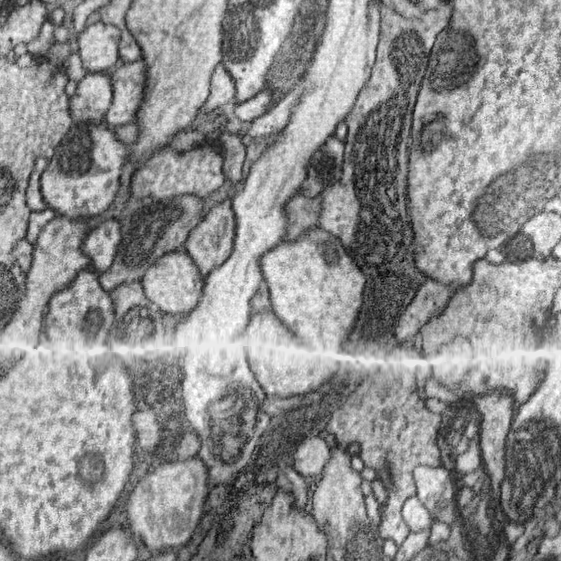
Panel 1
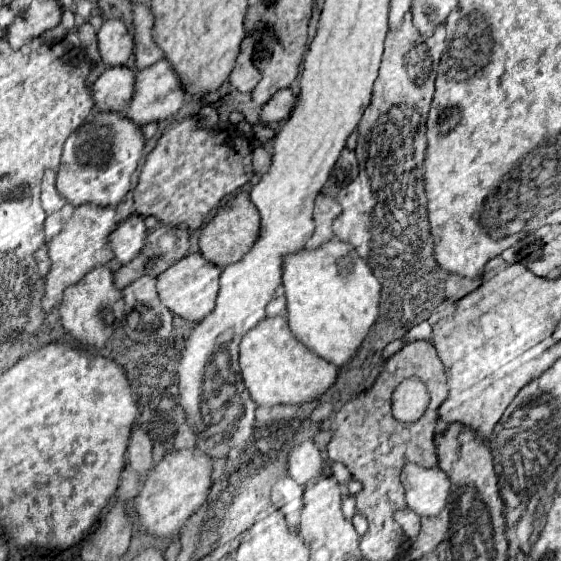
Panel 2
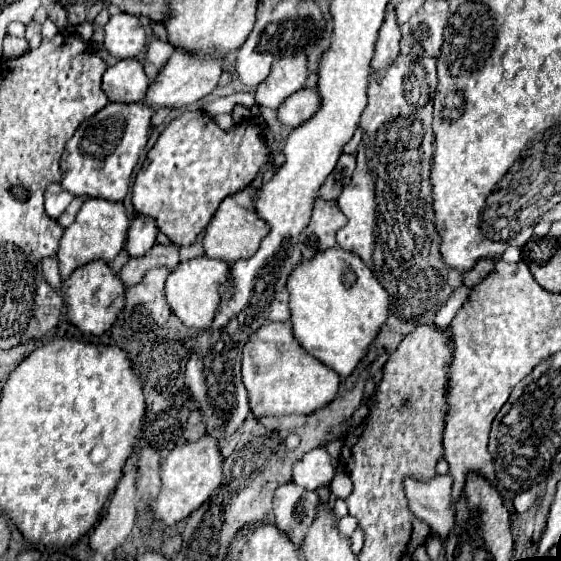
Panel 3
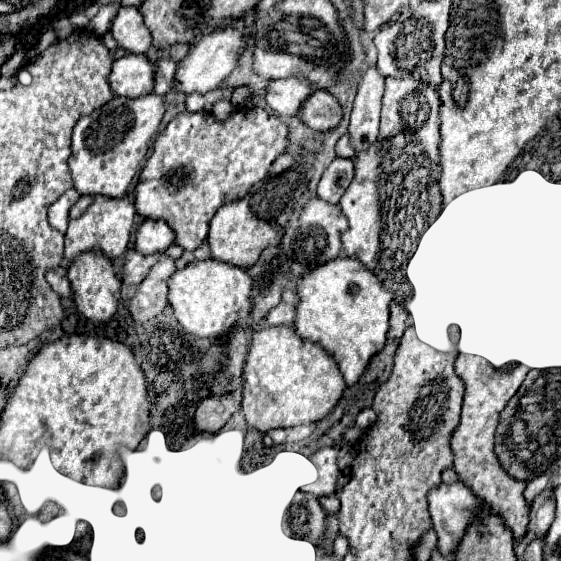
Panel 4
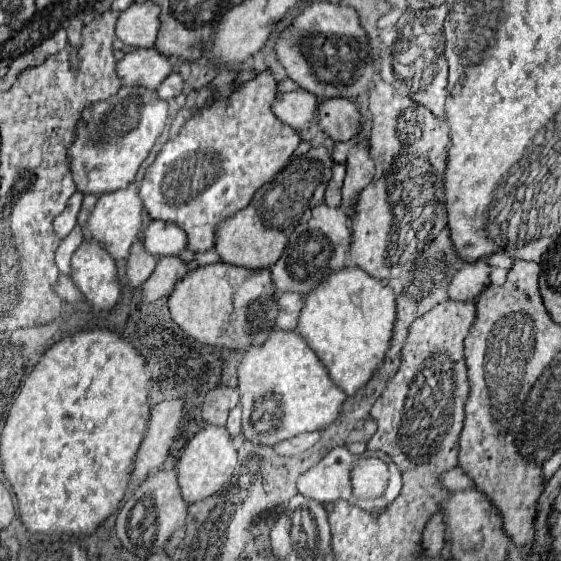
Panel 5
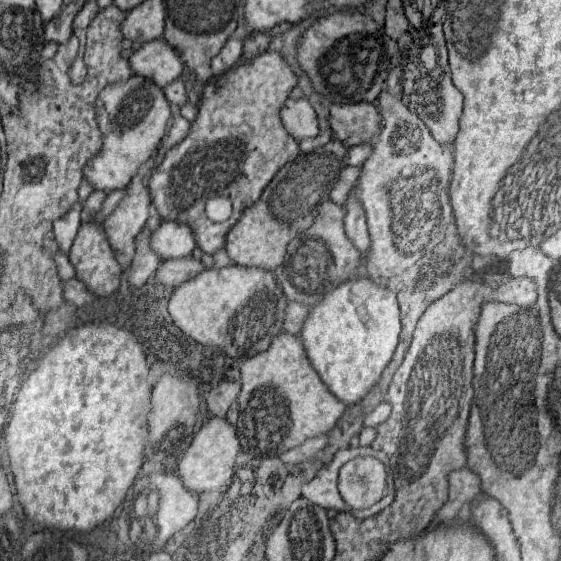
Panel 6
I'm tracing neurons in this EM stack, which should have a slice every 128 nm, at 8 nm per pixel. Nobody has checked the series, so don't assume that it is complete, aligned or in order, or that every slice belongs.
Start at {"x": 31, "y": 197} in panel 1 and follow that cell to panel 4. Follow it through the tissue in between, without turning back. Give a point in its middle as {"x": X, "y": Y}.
{"x": 59, "y": 213}

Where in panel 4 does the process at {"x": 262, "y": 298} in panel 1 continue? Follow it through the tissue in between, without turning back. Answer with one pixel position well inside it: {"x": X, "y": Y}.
{"x": 284, "y": 314}

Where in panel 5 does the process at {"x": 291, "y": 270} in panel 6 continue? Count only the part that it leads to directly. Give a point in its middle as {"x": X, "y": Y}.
{"x": 321, "y": 247}

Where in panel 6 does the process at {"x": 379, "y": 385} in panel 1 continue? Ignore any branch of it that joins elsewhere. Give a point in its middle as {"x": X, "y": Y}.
{"x": 431, "y": 398}

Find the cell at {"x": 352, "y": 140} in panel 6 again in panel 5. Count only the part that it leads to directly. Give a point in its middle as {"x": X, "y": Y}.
{"x": 340, "y": 119}

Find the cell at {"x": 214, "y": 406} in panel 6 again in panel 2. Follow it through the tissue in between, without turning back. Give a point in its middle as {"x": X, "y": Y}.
{"x": 186, "y": 438}

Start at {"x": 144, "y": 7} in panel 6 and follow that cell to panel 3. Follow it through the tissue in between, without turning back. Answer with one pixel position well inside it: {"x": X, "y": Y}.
{"x": 125, "y": 36}

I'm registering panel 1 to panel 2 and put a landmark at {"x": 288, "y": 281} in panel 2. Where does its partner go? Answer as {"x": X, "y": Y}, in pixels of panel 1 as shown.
{"x": 277, "y": 281}

